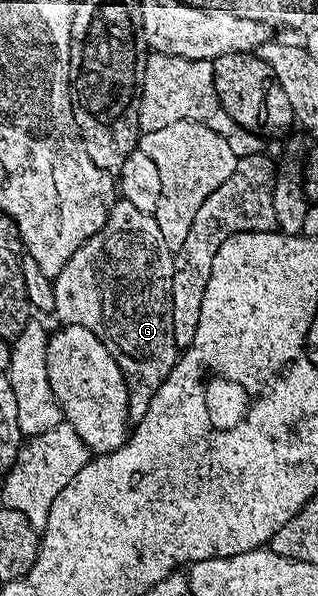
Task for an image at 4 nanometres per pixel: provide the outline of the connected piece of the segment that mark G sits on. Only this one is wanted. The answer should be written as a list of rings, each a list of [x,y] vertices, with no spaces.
[[[117,199],[106,222],[98,233],[90,236],[68,259],[66,266],[52,280],[55,291],[53,313],[62,326],[78,324],[97,335],[125,376],[129,402],[132,405],[151,403],[155,391],[177,366],[179,350],[173,338],[171,319],[171,283],[175,254],[163,243],[159,223],[152,213],[139,211],[132,203]]]

